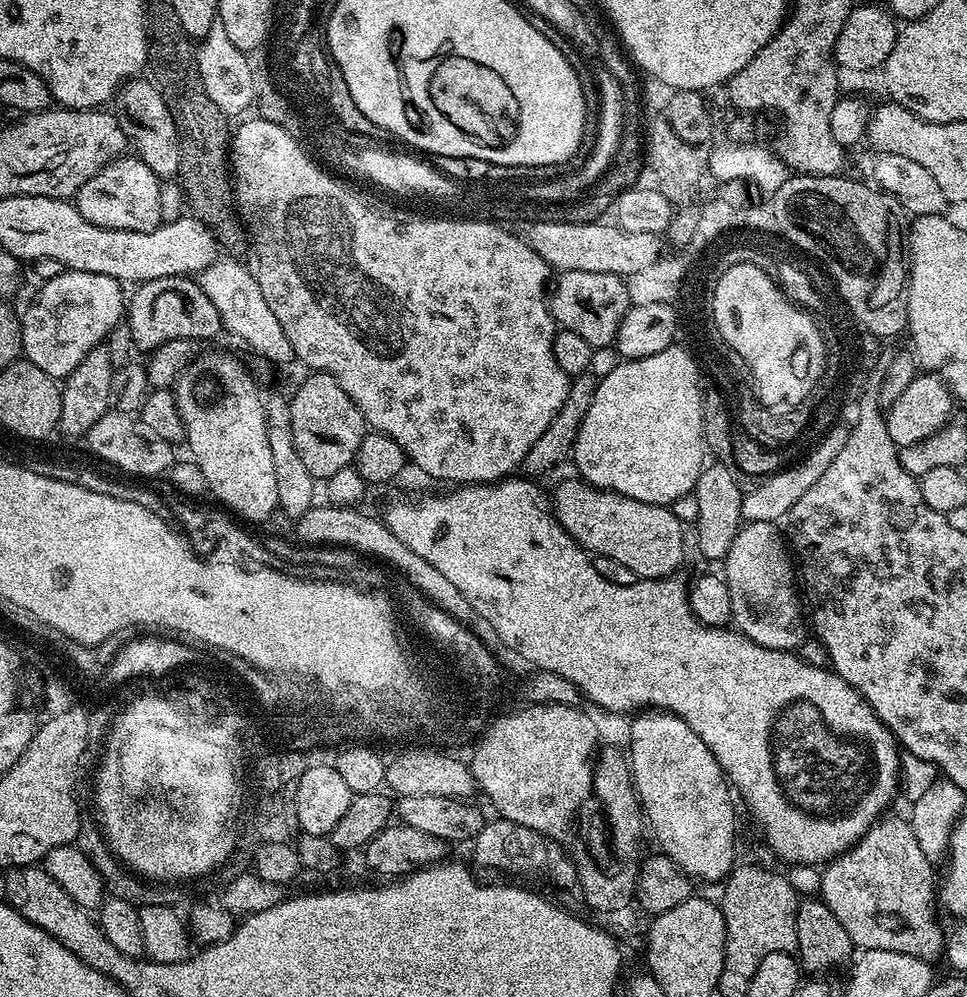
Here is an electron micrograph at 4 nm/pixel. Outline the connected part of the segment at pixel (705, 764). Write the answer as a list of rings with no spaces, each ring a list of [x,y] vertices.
[[[644,710],[639,713],[640,716],[632,724],[632,729],[629,730],[628,748],[626,747],[627,755],[630,757],[630,767],[632,769],[632,782],[636,786],[636,795],[640,797],[640,802],[644,810],[647,823],[656,831],[656,840],[660,843],[659,851],[673,860],[681,870],[688,876],[691,876],[693,881],[700,880],[717,880],[723,881],[728,873],[734,867],[736,856],[736,812],[732,809],[732,796],[730,785],[720,769],[720,764],[714,758],[712,751],[706,746],[706,742],[702,742],[702,738],[698,738],[698,734],[694,734],[694,730],[690,730],[690,726],[686,726],[684,719],[675,712],[667,710]]]

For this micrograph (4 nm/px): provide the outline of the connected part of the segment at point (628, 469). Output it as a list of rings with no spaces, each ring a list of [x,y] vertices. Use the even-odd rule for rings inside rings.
[[[686,350],[659,352],[650,354],[650,358],[638,358],[637,360],[624,360],[610,374],[599,377],[594,402],[590,402],[590,410],[586,410],[586,418],[582,420],[582,426],[578,430],[578,438],[572,447],[570,457],[571,463],[576,463],[579,479],[587,484],[592,484],[596,488],[605,488],[608,492],[617,492],[626,498],[634,498],[638,502],[647,504],[662,504],[670,506],[678,498],[689,495],[695,489],[700,471],[706,467],[704,452],[706,454],[706,445],[704,441],[703,430],[703,402],[697,397],[696,393],[696,372],[693,371],[691,357],[693,353]]]

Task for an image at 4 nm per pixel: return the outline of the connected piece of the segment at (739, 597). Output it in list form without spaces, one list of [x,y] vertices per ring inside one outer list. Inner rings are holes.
[[[746,522],[731,543],[730,550],[722,561],[722,567],[731,594],[731,619],[737,631],[767,649],[795,651],[806,638],[806,618],[805,615],[804,618],[802,616],[802,600],[796,587],[796,568],[787,543],[778,529],[776,524],[768,522]]]

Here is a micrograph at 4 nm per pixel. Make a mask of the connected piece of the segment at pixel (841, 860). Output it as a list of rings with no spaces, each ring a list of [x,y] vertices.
[[[888,814],[877,820],[859,842],[827,861],[820,877],[819,895],[824,904],[834,910],[834,918],[842,922],[842,927],[846,929],[846,934],[850,934],[857,949],[893,948],[898,954],[921,956],[926,961],[936,962],[936,959],[939,961],[943,957],[946,932],[940,929],[936,921],[938,876],[932,873],[932,868],[933,861],[922,854],[922,846],[918,846],[918,838],[914,838],[911,823]]]

